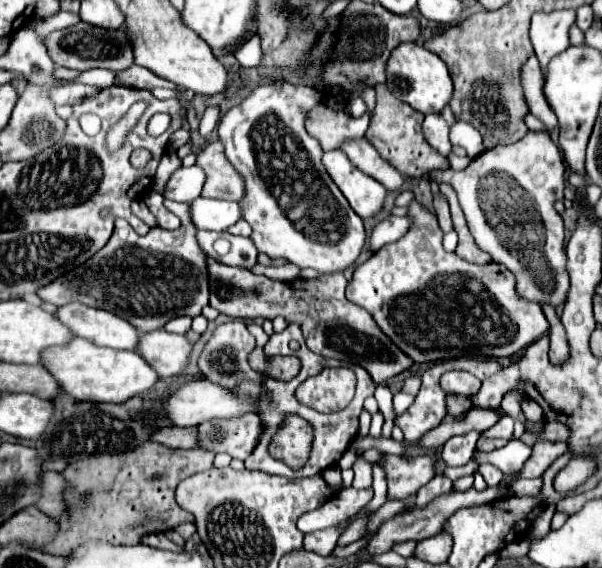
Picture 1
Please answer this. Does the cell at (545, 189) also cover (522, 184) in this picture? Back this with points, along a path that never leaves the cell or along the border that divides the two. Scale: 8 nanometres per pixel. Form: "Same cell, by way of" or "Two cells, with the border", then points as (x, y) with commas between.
Same cell, by way of (533, 190)

